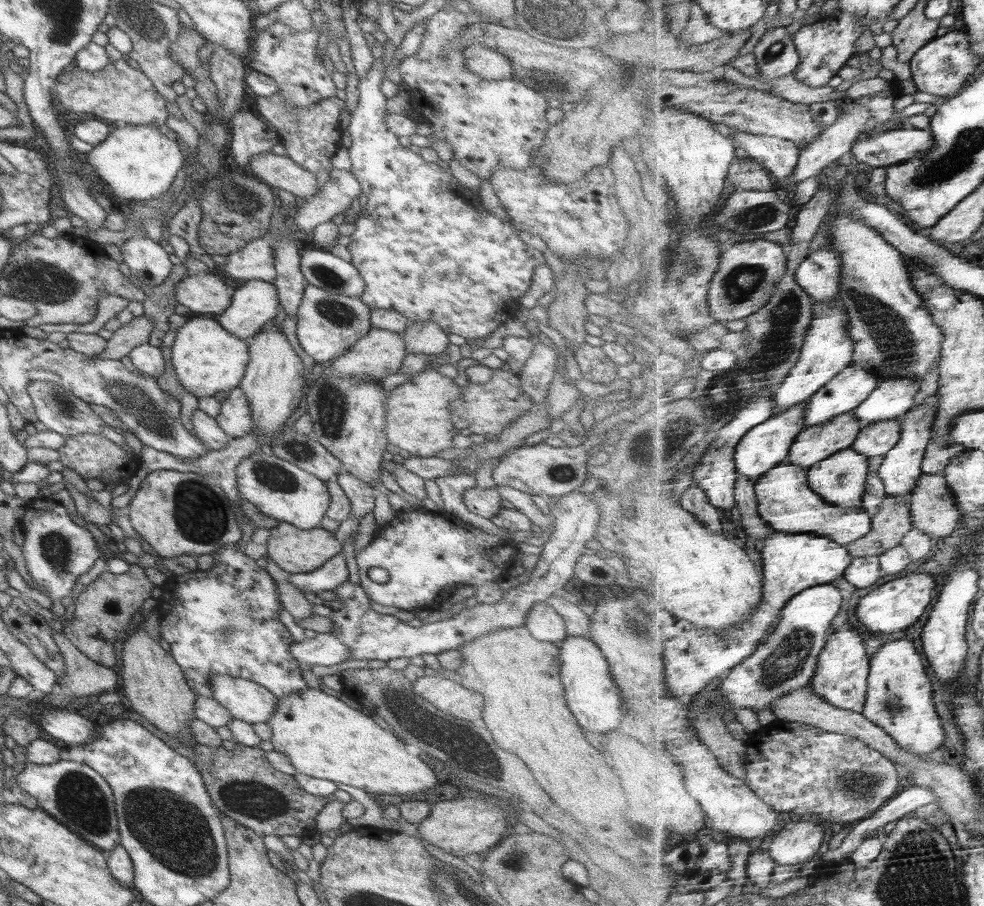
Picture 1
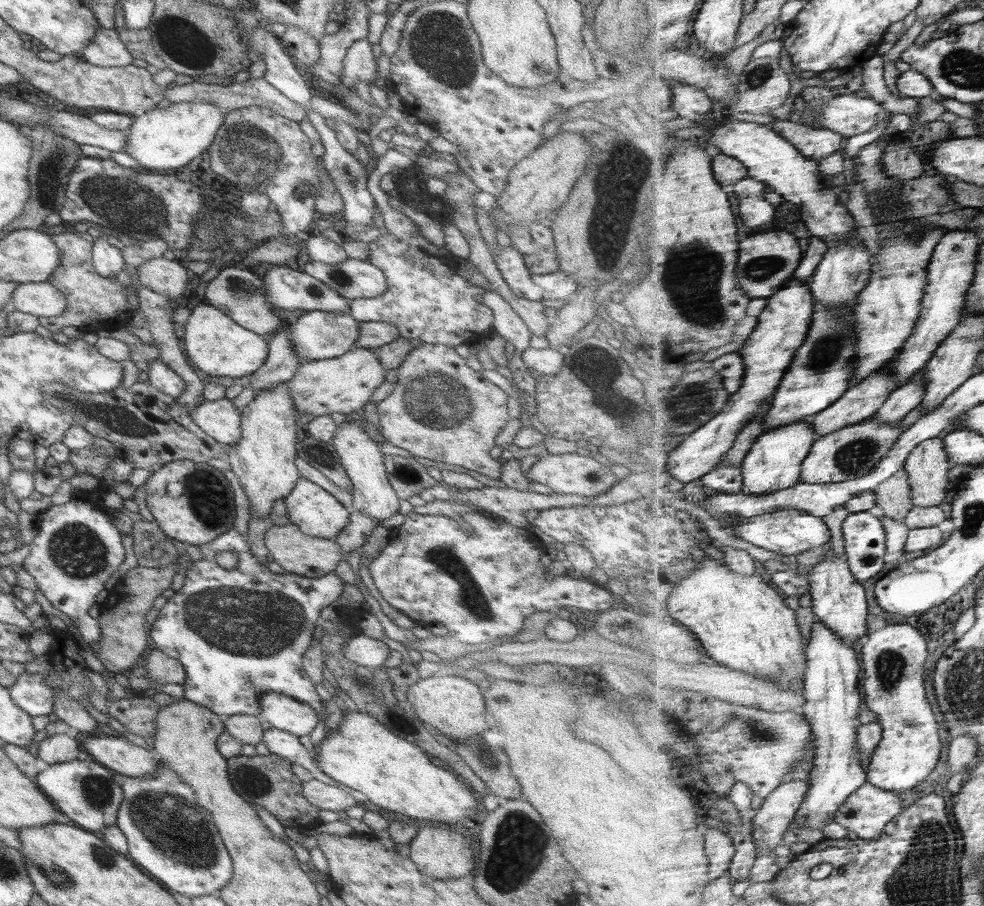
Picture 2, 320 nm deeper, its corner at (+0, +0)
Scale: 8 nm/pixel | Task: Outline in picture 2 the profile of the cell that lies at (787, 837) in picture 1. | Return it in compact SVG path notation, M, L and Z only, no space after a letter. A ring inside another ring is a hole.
M821 621L813 626L806 652L808 668L803 687L807 704L802 713L812 726L812 742L816 749L814 765L809 774L812 786L797 811L795 821L806 827L823 830L825 824L835 822L834 814L846 803L848 796L868 781L867 766L863 766L860 761L862 754L858 747L858 728L864 725L859 720L860 708L863 706L859 690L862 660L857 658L857 652L851 645L846 645Z

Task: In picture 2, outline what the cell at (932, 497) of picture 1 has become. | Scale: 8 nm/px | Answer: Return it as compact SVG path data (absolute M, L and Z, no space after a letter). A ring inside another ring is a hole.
M939 437L920 442L907 457L904 468L909 473L914 506L932 507L945 502L945 498L949 494L947 492L949 472L954 466L949 462L949 457L944 440Z

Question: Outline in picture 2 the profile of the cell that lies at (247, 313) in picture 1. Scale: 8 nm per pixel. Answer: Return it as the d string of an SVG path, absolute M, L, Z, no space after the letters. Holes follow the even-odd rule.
M293 264L273 266L263 276L265 296L268 303L277 310L321 310L323 312L348 313L349 301L339 296L333 289L320 283L316 278L297 271Z

